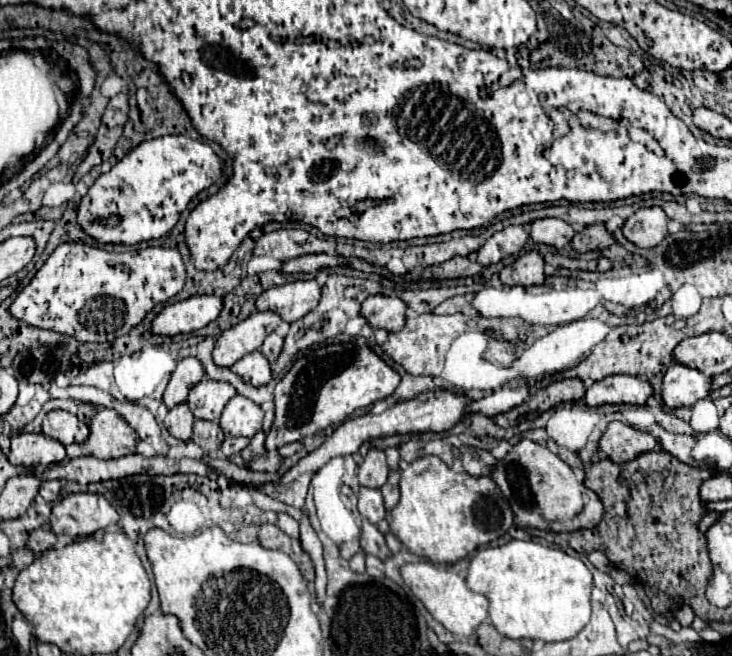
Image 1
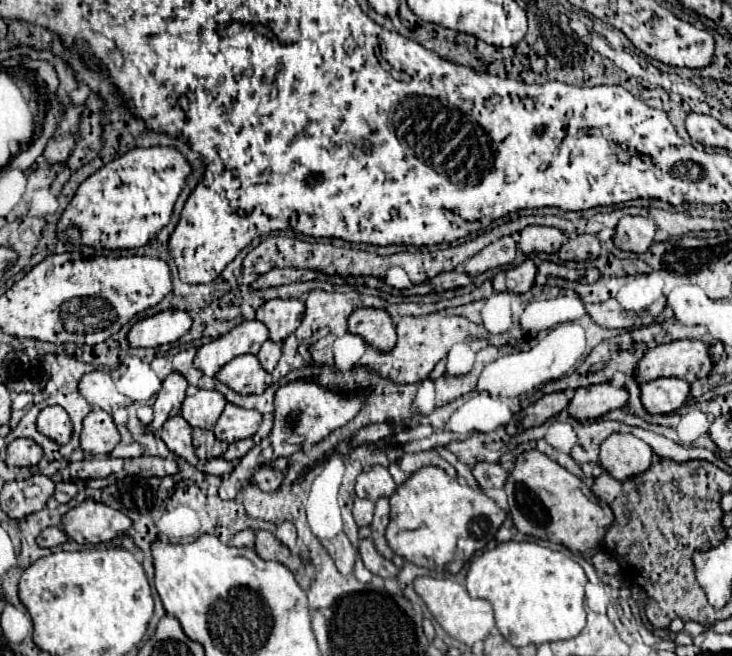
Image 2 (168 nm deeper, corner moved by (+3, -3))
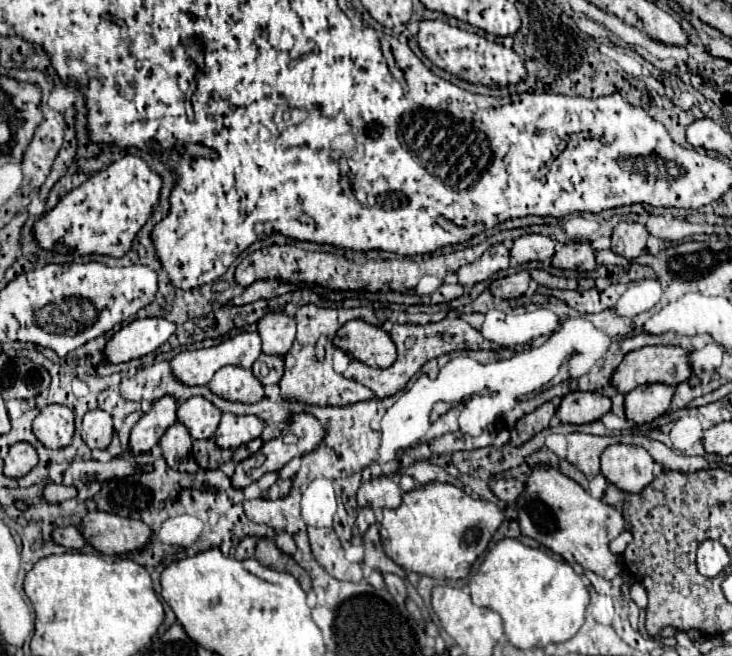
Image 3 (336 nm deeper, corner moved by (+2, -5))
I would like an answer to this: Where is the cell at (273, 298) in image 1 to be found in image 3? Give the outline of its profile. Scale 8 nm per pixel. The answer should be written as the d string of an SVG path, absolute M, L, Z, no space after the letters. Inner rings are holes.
M268 313L258 321L258 335L262 337L262 351L266 355L286 355L294 343L294 317L284 313Z

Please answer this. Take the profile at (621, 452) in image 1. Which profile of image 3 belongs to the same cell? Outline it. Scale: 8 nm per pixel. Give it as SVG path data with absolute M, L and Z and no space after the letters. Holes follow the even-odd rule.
M612 445L602 453L602 475L626 493L640 493L654 479L654 459L642 447Z

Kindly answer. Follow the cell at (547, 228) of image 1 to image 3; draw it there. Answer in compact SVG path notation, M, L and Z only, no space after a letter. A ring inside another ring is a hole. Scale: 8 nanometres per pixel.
M524 235L514 241L510 249L510 257L516 263L528 263L528 261L546 261L554 255L554 239L544 235Z

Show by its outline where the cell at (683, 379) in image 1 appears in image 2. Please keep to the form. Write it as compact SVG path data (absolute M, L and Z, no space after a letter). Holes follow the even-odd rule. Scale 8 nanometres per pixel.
M661 377L641 385L643 405L649 413L673 413L681 409L689 397L691 385L685 379Z

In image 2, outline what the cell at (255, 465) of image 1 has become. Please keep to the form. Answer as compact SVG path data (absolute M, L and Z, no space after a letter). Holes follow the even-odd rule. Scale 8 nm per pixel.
M263 465L263 467L259 467L255 471L253 481L257 483L257 487L261 491L275 491L281 485L281 481L283 481L283 473L273 469L271 465Z

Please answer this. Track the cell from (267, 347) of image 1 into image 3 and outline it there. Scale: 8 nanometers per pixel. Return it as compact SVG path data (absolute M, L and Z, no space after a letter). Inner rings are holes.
M262 353L252 365L252 373L262 385L274 385L284 375L284 361L278 355L264 355Z

